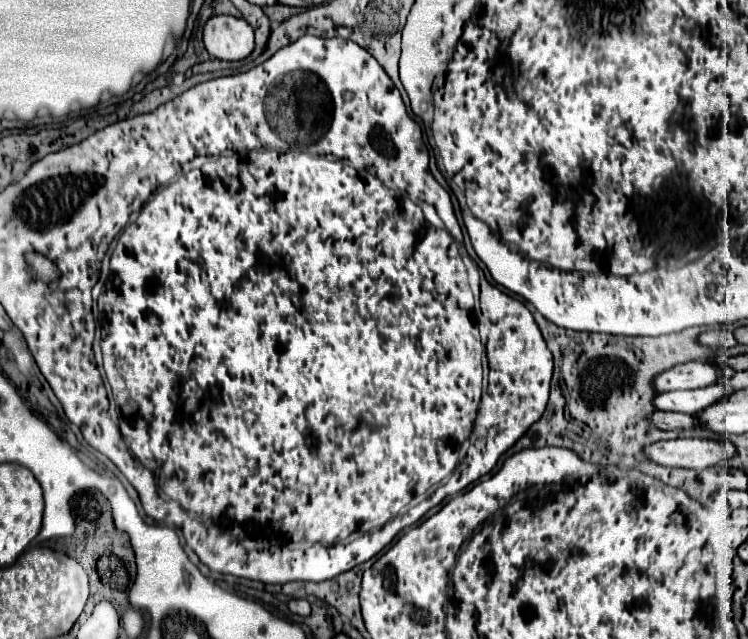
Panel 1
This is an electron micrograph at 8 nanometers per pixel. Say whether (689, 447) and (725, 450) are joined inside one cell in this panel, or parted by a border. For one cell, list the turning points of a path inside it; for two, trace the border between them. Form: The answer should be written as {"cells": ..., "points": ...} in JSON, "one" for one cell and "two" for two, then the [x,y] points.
{"cells":"one","points":[[707,456]]}

